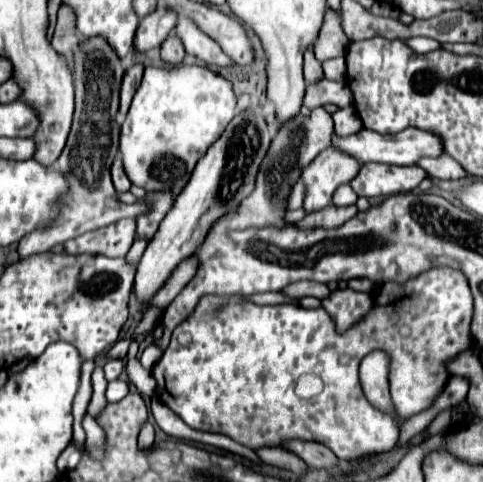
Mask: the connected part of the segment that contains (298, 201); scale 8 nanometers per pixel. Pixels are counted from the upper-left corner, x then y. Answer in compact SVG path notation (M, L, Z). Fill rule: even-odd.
M296 183L290 197L288 197L288 209L298 209L304 203L304 183Z

